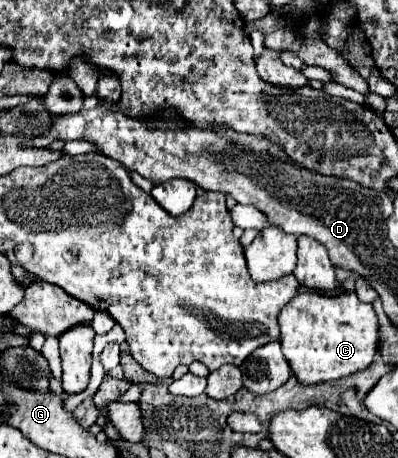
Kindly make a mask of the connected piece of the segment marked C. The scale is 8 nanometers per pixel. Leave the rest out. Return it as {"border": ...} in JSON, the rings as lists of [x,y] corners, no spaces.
{"border":[[[301,291],[301,295],[281,311],[279,327],[283,355],[301,385],[317,385],[363,371],[377,353],[379,323],[375,311],[371,303],[361,303],[355,293],[331,297],[315,291]]]}

